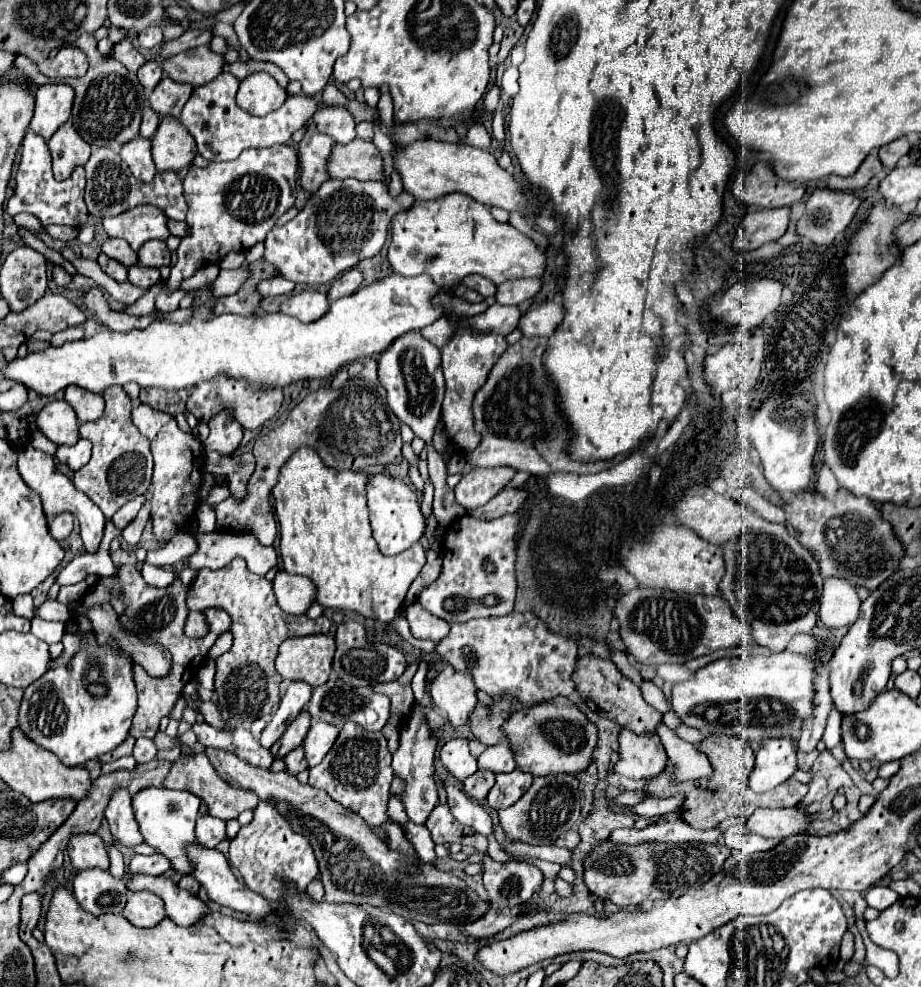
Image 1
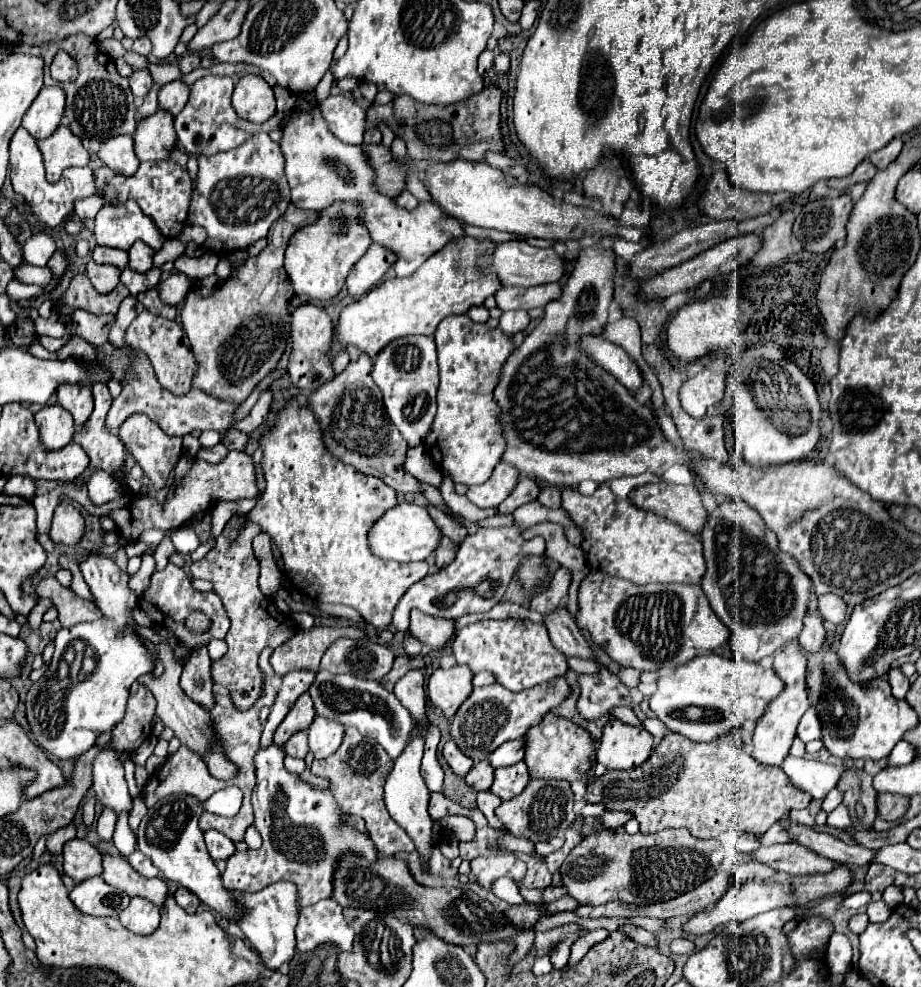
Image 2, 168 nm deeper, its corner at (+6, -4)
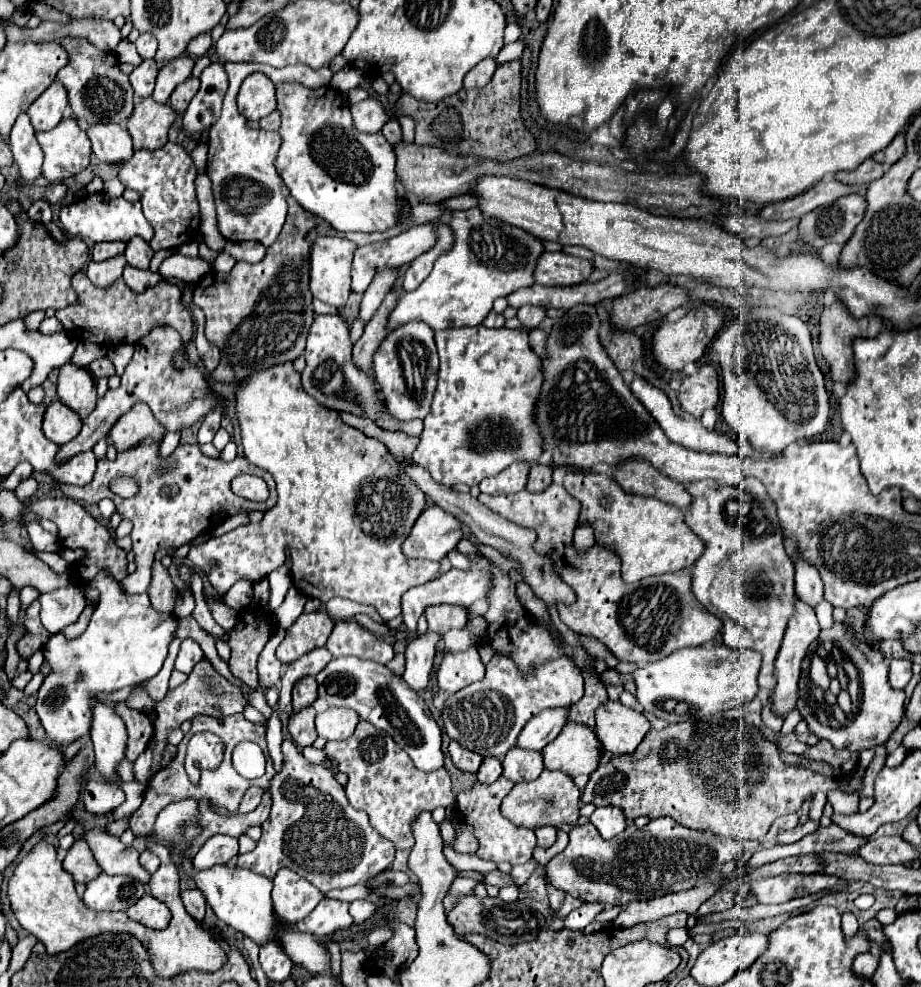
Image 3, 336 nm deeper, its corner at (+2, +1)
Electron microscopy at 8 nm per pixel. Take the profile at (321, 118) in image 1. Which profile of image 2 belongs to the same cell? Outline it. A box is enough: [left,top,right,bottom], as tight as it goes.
[320,95,366,145]

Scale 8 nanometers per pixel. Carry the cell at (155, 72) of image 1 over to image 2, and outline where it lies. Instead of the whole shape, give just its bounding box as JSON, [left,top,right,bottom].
[130,69,154,97]

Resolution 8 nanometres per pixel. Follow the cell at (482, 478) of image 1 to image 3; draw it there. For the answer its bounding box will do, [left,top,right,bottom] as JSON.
[480,462,530,494]

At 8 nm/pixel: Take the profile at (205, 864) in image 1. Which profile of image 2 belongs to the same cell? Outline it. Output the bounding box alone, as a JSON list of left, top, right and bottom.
[234,881,300,971]

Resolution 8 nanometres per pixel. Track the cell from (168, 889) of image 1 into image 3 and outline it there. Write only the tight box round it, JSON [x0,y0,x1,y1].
[84,828,150,886]

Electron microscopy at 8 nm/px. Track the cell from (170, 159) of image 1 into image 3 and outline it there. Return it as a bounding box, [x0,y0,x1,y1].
[126,98,176,150]

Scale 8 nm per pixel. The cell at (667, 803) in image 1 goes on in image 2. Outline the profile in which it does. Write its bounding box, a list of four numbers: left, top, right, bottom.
[598,811,630,829]

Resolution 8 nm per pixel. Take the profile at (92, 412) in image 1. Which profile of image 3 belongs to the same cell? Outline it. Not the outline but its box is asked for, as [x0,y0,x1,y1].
[58,364,96,418]

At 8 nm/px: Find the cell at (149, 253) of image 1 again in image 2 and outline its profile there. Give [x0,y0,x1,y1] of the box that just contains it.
[128,241,154,273]

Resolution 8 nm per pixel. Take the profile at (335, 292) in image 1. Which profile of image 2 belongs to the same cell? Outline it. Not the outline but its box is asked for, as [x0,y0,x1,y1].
[346,243,398,297]

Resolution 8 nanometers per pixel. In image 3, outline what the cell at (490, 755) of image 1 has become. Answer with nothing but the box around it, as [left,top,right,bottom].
[516,710,568,750]

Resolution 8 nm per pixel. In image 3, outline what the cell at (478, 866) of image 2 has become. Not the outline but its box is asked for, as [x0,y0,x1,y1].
[456,776,536,866]

